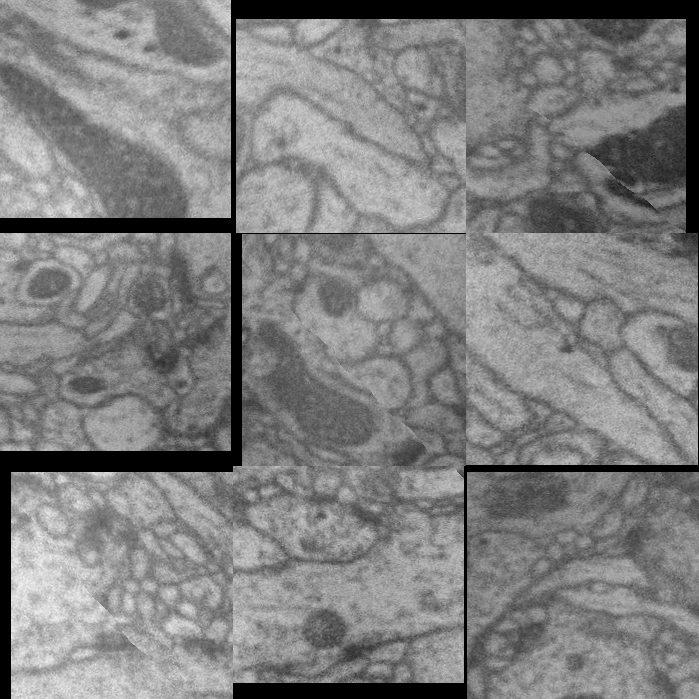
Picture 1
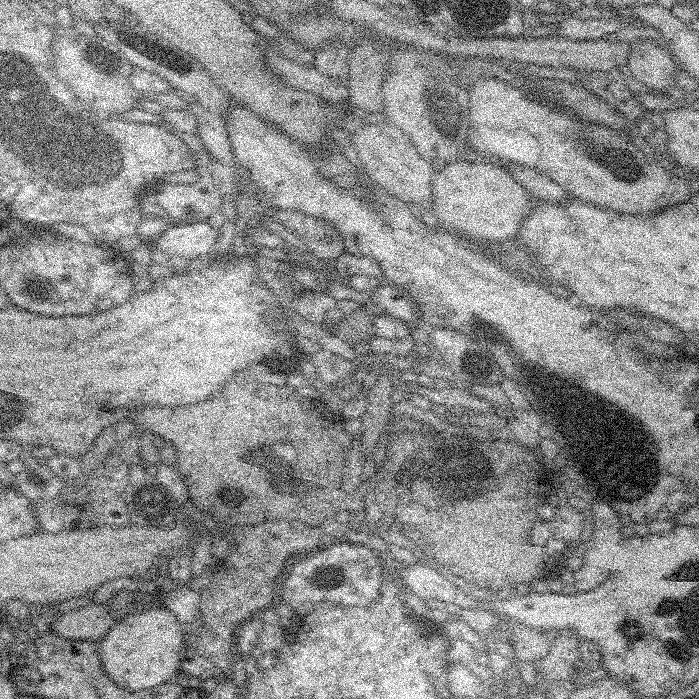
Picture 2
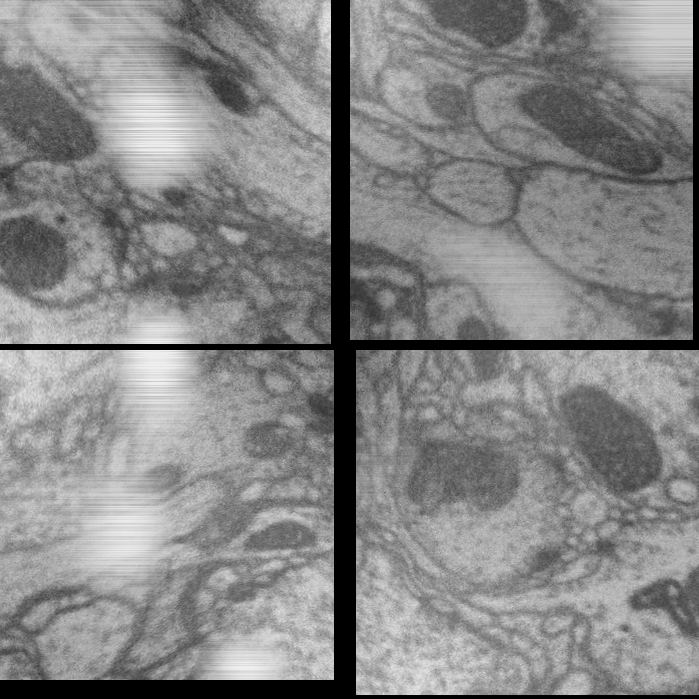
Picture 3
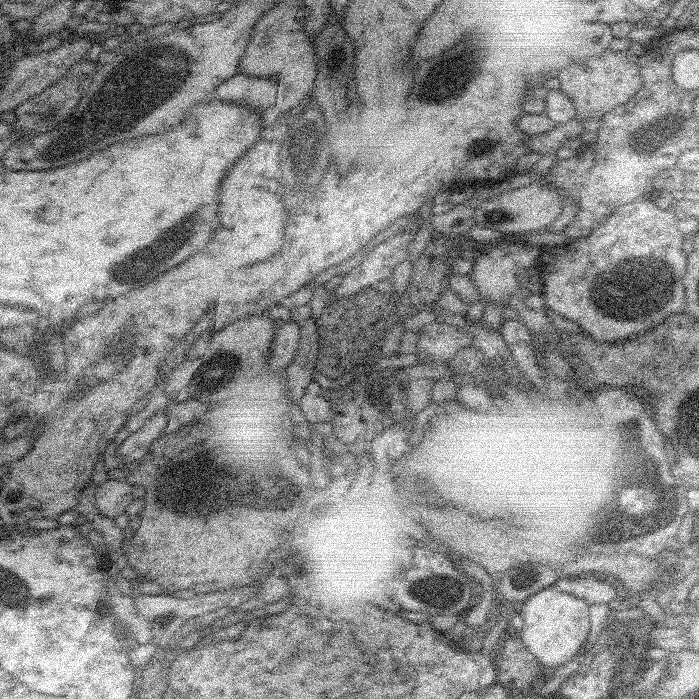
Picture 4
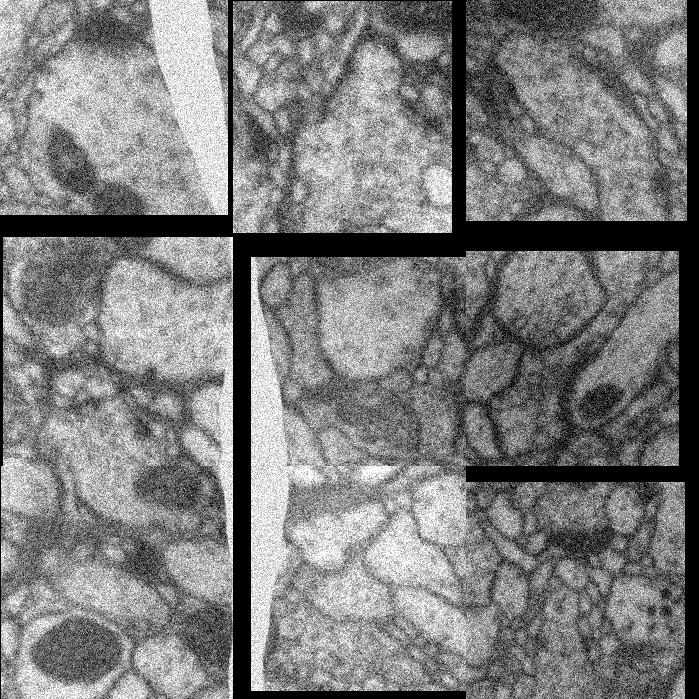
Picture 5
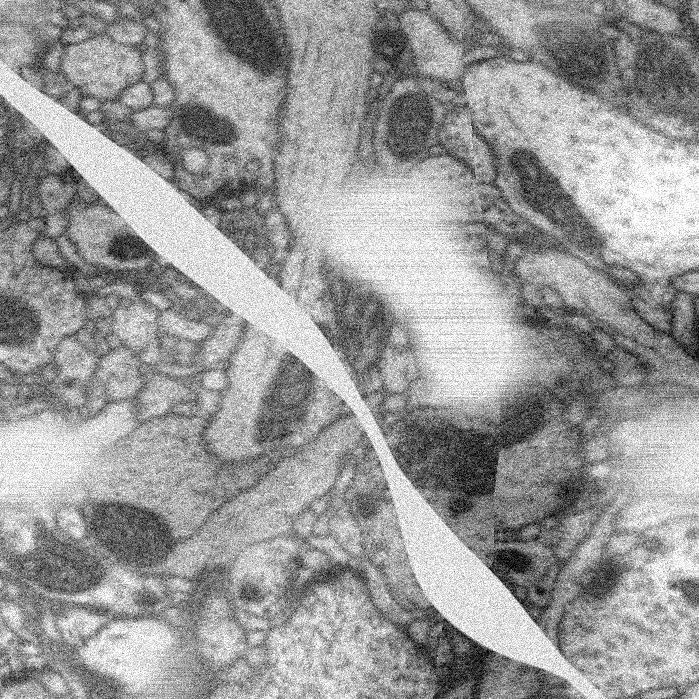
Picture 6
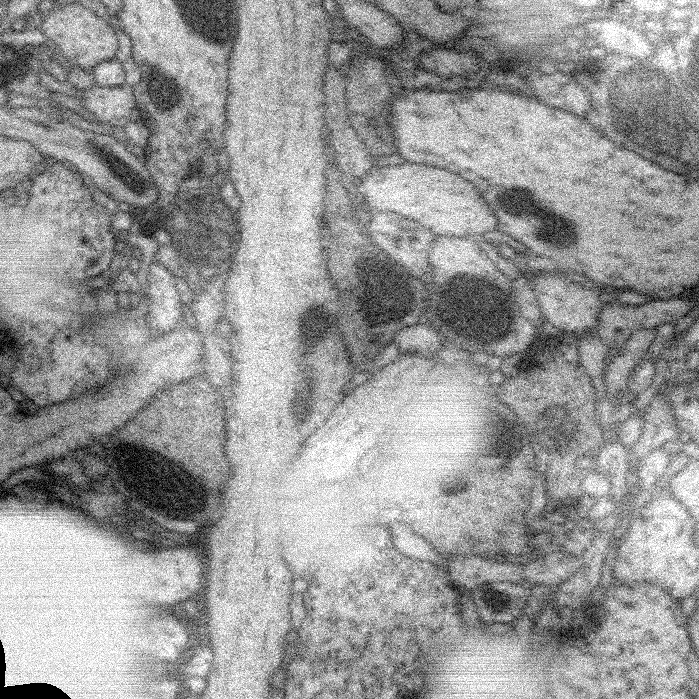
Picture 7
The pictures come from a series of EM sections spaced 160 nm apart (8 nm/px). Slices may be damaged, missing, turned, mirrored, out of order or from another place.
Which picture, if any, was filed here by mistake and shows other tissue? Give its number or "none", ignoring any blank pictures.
5

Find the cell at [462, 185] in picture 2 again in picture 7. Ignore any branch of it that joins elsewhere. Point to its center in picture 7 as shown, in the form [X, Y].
[439, 200]

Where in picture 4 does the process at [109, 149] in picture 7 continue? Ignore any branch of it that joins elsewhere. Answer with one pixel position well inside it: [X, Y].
[530, 210]

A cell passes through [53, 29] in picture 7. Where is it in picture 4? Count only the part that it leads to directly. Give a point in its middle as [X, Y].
[593, 87]

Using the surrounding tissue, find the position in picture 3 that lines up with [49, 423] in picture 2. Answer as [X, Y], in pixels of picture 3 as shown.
[5, 437]

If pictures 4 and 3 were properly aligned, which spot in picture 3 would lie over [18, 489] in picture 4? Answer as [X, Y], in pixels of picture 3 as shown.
[677, 478]

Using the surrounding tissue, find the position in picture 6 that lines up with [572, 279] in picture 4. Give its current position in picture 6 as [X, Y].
[64, 318]

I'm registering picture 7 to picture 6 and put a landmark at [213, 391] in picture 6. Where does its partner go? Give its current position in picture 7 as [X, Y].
[233, 355]

